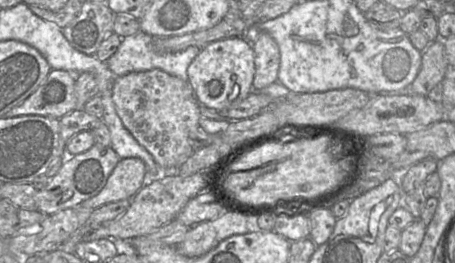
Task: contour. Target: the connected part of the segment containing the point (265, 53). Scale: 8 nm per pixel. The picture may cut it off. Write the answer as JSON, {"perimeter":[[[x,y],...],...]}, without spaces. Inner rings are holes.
{"perimeter":[[[257,31],[250,40],[255,57],[255,75],[252,89],[253,91],[261,91],[277,82],[280,51],[276,41],[267,32]]]}

